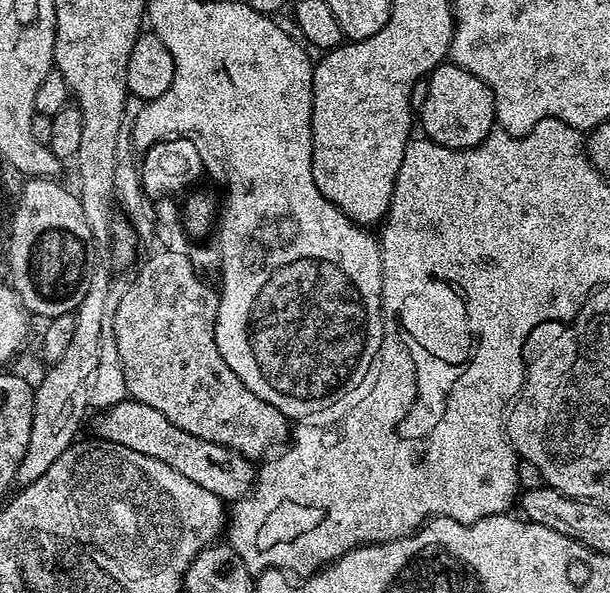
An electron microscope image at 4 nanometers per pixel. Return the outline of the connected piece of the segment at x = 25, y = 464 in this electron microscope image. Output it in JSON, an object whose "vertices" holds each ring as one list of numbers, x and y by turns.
{"vertices":[[95,266,93,268,90,284,88,285,88,293,84,293,84,301,80,301,80,305,78,306,78,310,73,312,74,320,76,321,76,329,72,333,72,342,68,345,68,350,65,351,64,357,60,357,60,361,56,361,55,363,49,366,46,376,43,377,39,383,36,383,34,387,34,408,32,409,32,433,28,433,28,445,24,449,24,461,20,461,20,465,18,466,18,473,16,476,16,483,19,488,24,488,28,486,32,481,37,481,39,477,43,473,48,473,48,469,53,463,56,461,56,457,60,457,60,453,64,453,64,449,68,449,76,442,79,438,78,430,82,427,82,422,86,419,86,411,89,412,91,410,90,398,88,397,88,389,90,388,90,379,96,373,96,361,100,361,100,341,98,338,100,337,100,325,104,325,108,322,108,308,112,303,112,295,110,299,110,271,111,268,109,266,106,267,98,267]]}

